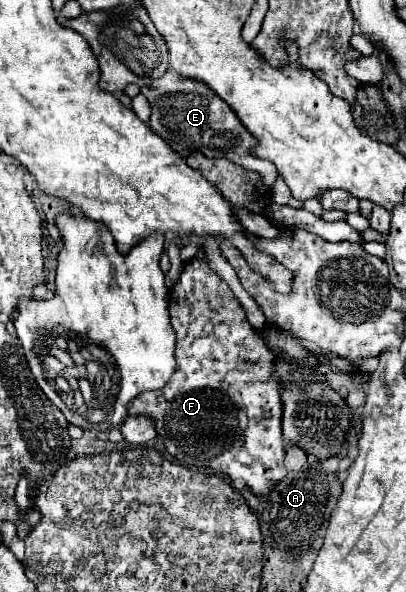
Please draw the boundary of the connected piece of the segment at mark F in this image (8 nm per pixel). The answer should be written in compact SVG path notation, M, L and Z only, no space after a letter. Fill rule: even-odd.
M195 257L189 263L185 263L179 281L171 287L169 313L171 313L171 325L173 325L173 329L177 333L177 369L175 369L173 377L169 379L169 383L163 389L159 389L159 391L143 391L141 395L137 395L137 399L133 399L133 403L129 403L129 415L137 415L139 413L139 415L149 415L151 419L155 419L157 421L157 433L163 437L167 453L177 463L181 463L185 467L199 467L199 469L201 467L203 469L209 467L213 471L221 471L221 473L229 475L233 481L235 479L243 479L255 495L269 493L271 487L275 483L279 483L285 477L285 473L287 473L287 469L283 465L285 447L283 447L283 433L281 433L281 395L279 395L279 383L271 377L271 361L273 361L271 359L271 351L265 351L261 335L247 323L245 311L237 303L237 299L235 299L233 291L229 289L229 285L215 271L211 271L207 261L201 259L201 257Z

